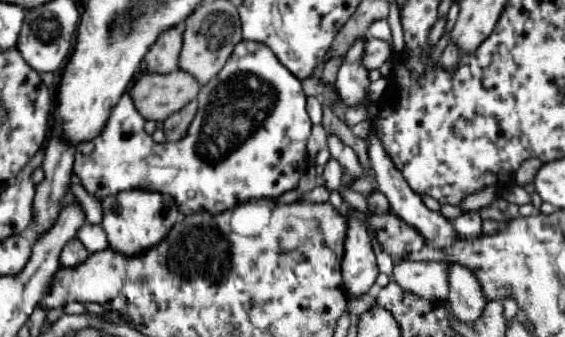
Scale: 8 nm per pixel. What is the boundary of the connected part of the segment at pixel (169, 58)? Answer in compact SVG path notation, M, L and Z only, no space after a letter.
M185 20L158 36L158 40L144 56L148 73L170 74L178 69L184 31Z

